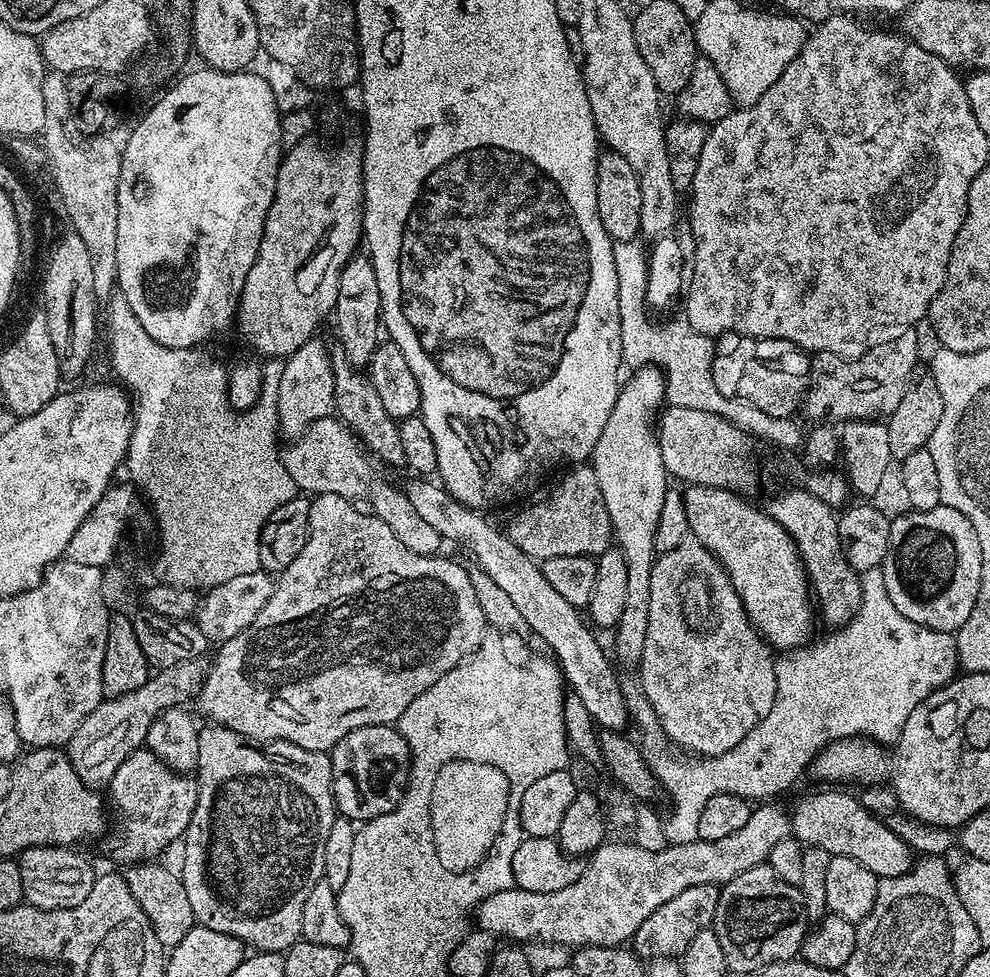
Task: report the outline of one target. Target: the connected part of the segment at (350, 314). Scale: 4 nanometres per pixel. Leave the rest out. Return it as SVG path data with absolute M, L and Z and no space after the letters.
M353 254L338 278L338 298L334 309L335 320L336 336L340 339L339 347L345 358L355 366L366 366L372 361L374 350L379 344L377 329L382 322L378 274L374 274L374 266L367 255Z

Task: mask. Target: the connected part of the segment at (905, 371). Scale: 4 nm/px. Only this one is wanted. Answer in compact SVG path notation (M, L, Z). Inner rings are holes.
M904 330L893 340L873 343L855 360L831 354L817 355L810 383L802 396L802 412L816 420L812 422L880 420L891 416L898 402L902 402L908 381L918 368L916 359L920 356L920 348L912 332L915 331Z

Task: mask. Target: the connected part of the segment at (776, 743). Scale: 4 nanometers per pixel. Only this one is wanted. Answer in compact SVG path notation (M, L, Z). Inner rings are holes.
M883 567L861 572L860 585L862 586L862 602L856 617L849 624L837 627L833 631L836 633L821 644L813 643L811 646L775 657L776 697L774 706L770 706L770 714L766 714L766 718L762 718L758 726L754 726L754 730L750 730L750 734L746 734L746 738L742 738L742 742L734 746L734 750L726 750L726 754L703 758L685 758L677 754L666 743L658 718L650 715L646 690L640 685L639 679L632 678L629 684L628 681L621 683L620 689L626 698L631 719L640 727L640 736L638 735L640 753L646 758L646 766L650 766L663 795L665 792L669 802L672 803L668 816L666 814L663 817L668 844L689 844L691 840L697 839L698 814L702 814L706 802L710 802L710 798L718 794L729 792L749 802L764 802L769 798L776 798L779 792L786 791L803 772L806 772L812 759L827 744L833 744L836 740L844 740L847 736L862 736L885 746L895 745L900 731L906 726L906 718L914 714L914 706L921 704L930 693L937 692L944 684L949 684L957 675L955 635L950 632L930 630L918 622L910 622L906 614L901 614L898 606L890 602ZM828 652L836 652L836 658L834 658L836 662L832 662L832 658L826 658L826 656L832 656ZM820 666L842 666L842 668L850 668L850 672L848 672L848 678L844 680L834 680L834 678L818 680ZM858 682L866 682L866 684L870 682L870 684L866 688L860 688Z

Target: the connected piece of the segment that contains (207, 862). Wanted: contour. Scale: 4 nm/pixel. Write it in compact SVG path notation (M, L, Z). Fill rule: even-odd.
M209 723L200 728L198 734L198 802L194 806L194 814L188 823L188 829L183 834L184 844L184 872L182 879L186 898L190 898L190 910L194 910L196 924L202 928L218 930L221 934L230 934L238 938L249 949L256 952L285 953L297 940L301 939L302 906L306 906L306 898L310 890L319 880L324 878L322 853L326 851L326 834L330 834L330 826L338 818L336 799L332 793L332 758L328 752L306 750L297 744L285 740L270 740L267 742L253 742L247 736L238 734L223 724Z

